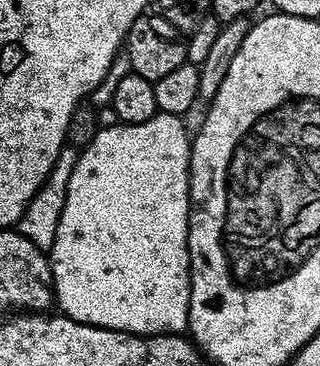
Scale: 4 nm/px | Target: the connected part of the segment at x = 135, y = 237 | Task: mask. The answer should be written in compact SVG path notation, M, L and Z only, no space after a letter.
M159 111L149 121L121 123L112 127L100 127L89 145L78 152L67 145L57 157L49 177L26 207L16 230L29 238L33 245L49 252L51 261L51 285L55 289L54 302L58 310L78 323L88 323L110 331L124 331L130 335L183 335L189 321L189 293L191 292L191 266L189 265L189 213L191 212L191 144L184 120L178 115Z

